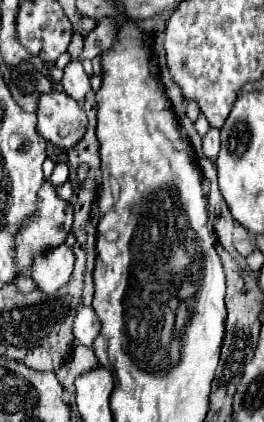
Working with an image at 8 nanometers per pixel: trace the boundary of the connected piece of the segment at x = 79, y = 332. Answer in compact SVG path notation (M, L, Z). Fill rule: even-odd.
M80 303L80 309L76 309L76 317L74 317L74 337L82 345L92 345L98 333L100 333L100 321L94 309Z

